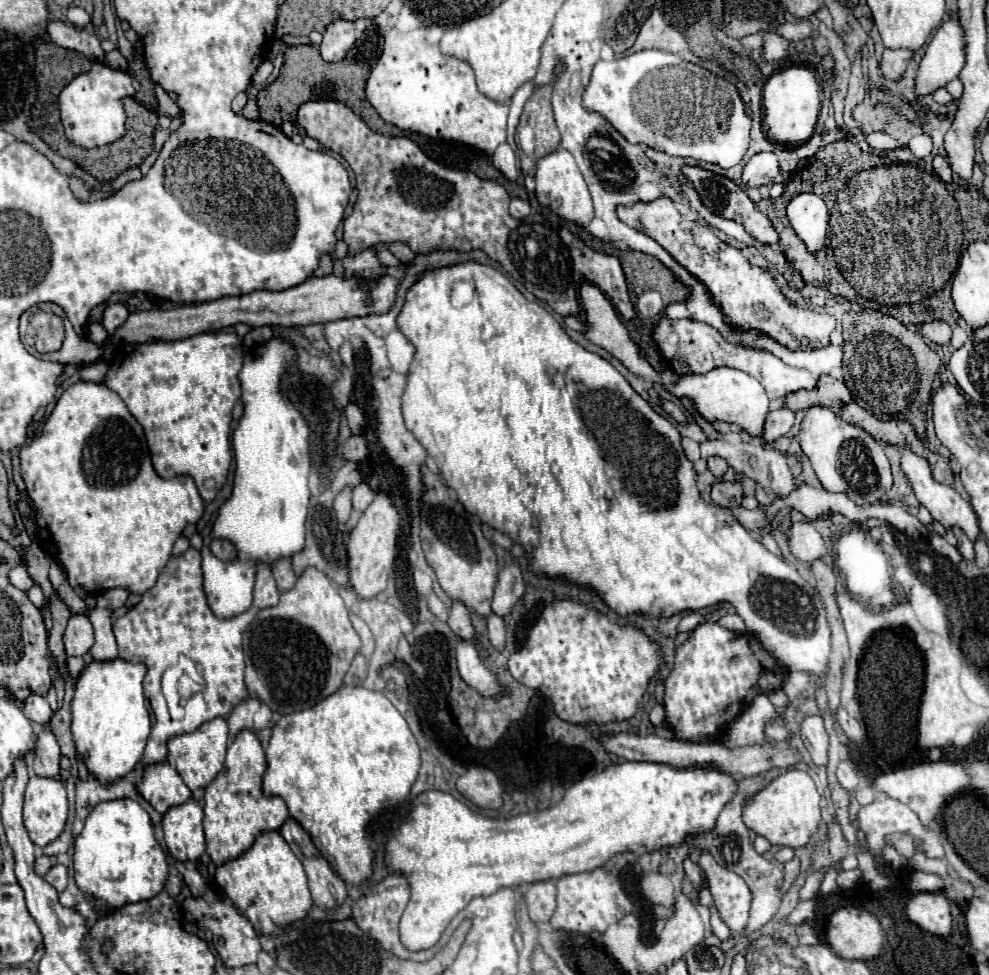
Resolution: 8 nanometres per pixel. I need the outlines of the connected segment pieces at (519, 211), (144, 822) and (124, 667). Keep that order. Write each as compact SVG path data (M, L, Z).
M512 198L512 202L510 202L510 214L514 218L526 218L530 214L530 204L524 202L524 200L520 200L520 198Z
M122 798L122 800L100 802L88 814L84 830L76 838L74 846L74 872L76 872L74 874L76 884L84 894L94 896L98 902L104 902L106 906L120 908L130 902L142 902L158 896L158 892L162 892L162 888L166 886L166 880L170 876L170 866L166 852L154 834L154 824L148 812L136 800Z
M114 658L90 662L78 676L72 700L72 738L78 756L102 784L130 774L144 754L150 734L150 712L142 692L146 670L142 662L134 664Z

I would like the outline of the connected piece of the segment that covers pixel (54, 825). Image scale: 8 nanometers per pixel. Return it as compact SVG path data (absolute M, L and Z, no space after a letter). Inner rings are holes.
M32 774L24 800L24 824L30 840L44 848L62 834L66 818L68 798L64 782Z

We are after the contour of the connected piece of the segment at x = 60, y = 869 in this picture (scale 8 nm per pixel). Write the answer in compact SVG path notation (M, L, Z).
M56 864L54 868L50 868L44 876L44 880L48 884L52 884L58 892L66 890L66 878L68 878L68 872L66 872L66 866L62 866L62 864Z

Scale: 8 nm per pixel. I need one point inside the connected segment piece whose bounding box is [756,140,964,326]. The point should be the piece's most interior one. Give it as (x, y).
(895, 228)

